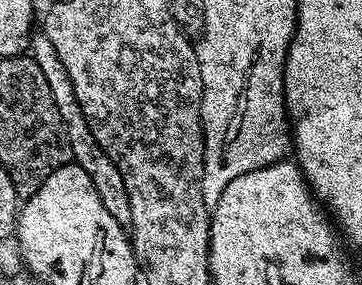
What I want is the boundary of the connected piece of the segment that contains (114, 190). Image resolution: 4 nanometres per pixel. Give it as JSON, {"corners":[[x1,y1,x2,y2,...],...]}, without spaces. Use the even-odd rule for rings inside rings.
{"corners":[[44,32,35,33,29,39,28,53,36,60,36,64,40,64,44,80,48,80,48,88,52,88,52,100,56,100,56,108,60,112,70,141,70,157,73,165,88,172,88,180,92,180,92,188,96,188,96,196,100,196,104,208,112,215,112,220,116,220,120,228,129,228,132,224,132,204,128,204,128,188,124,188,124,176,120,176,120,168,116,168,112,156,108,156,108,152,104,152,104,148,96,144,96,136,92,136,92,128,88,128,82,110,78,107,76,88,72,88,72,80,68,76,68,71,64,69,64,64,60,64,60,56,56,56,52,40,48,40]]}

